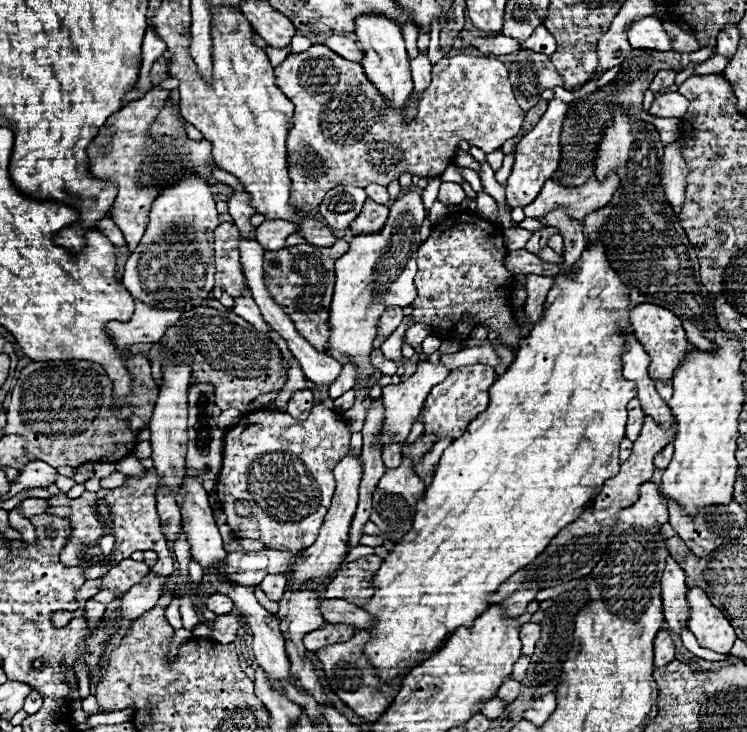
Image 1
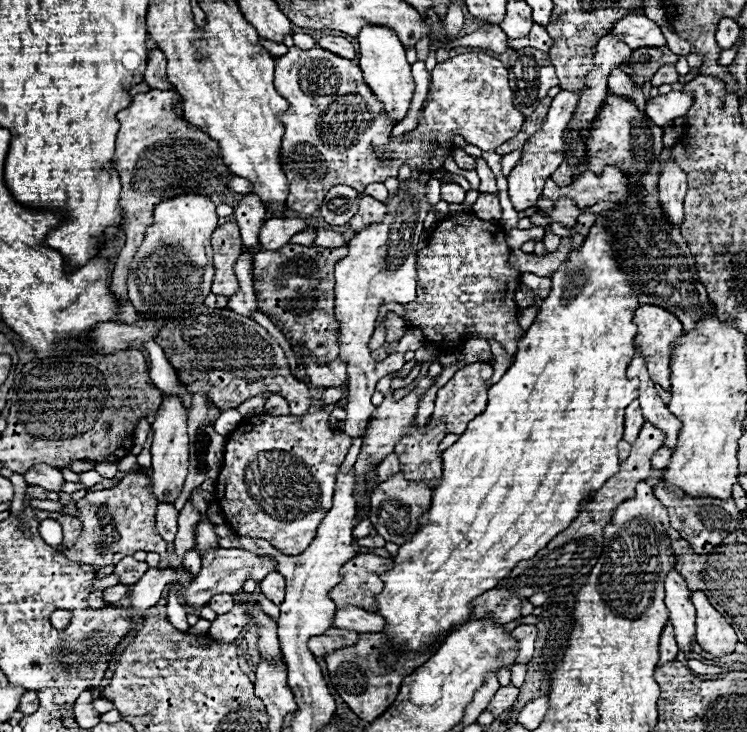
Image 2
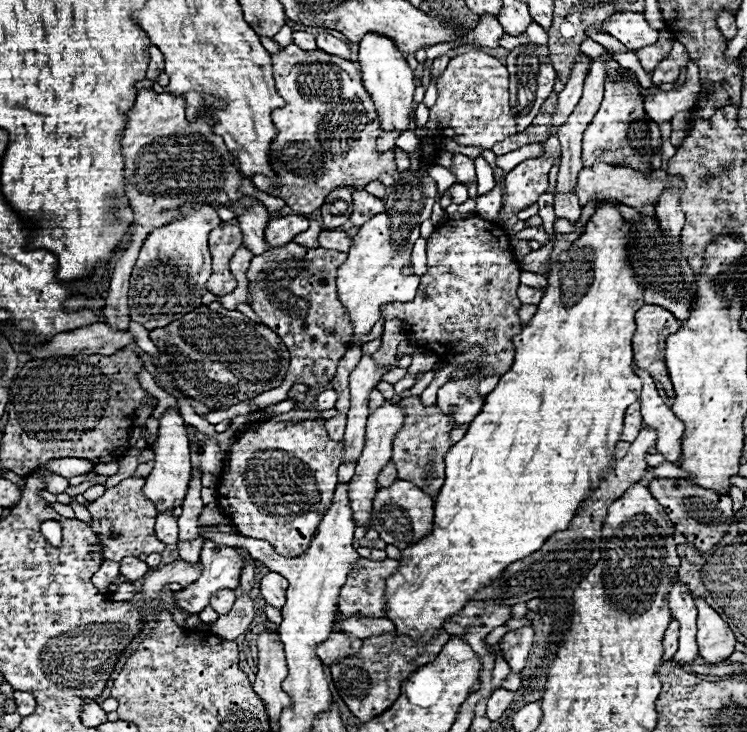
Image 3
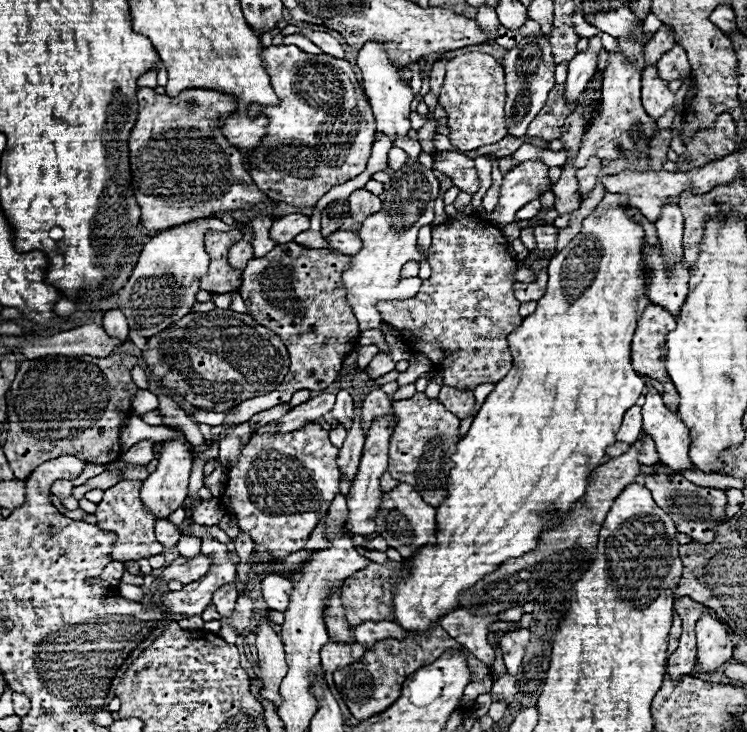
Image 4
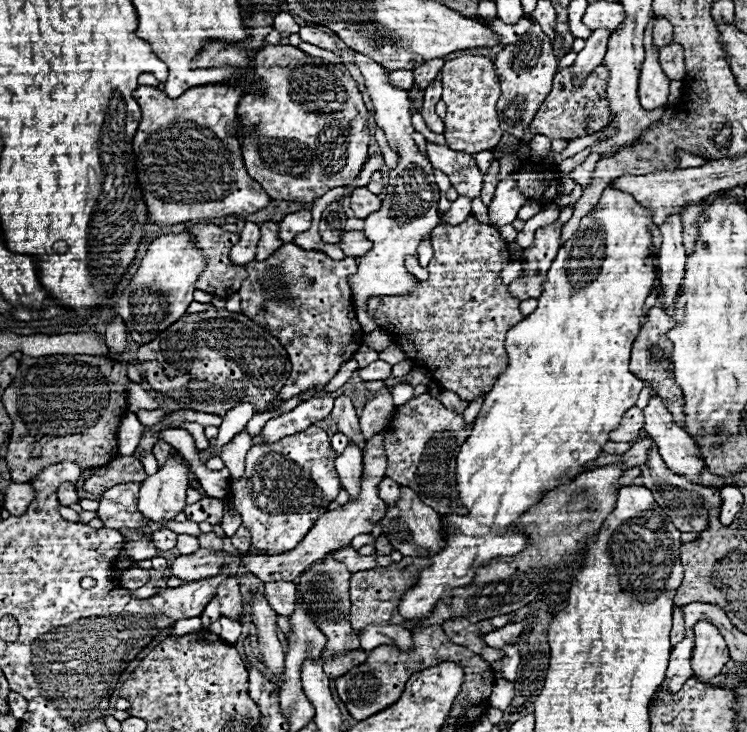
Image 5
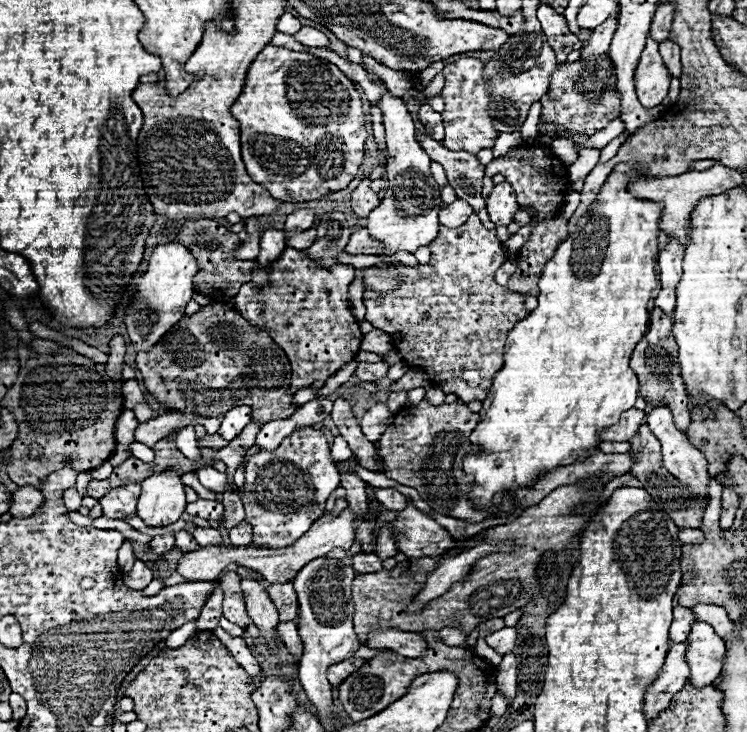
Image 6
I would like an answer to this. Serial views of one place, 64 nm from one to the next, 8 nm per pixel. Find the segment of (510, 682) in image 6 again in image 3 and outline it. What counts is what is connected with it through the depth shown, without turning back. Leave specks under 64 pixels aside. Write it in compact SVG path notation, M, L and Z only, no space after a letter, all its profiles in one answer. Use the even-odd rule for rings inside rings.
M530 626L518 628L516 632L508 632L500 640L500 648L502 648L512 672L518 672L524 668L528 652L532 648L532 640L534 640L534 630Z

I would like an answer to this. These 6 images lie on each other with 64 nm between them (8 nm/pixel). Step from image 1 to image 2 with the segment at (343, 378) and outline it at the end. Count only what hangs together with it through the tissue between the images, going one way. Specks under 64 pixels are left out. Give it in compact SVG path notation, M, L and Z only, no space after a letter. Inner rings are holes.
M346 386L344 388L326 388L324 394L322 394L322 406L328 406L328 404L336 404L342 394L346 392Z

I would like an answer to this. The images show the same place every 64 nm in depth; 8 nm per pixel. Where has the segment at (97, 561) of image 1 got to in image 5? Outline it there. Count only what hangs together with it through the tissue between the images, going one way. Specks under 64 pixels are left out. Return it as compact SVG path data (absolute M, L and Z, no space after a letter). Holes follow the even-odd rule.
M128 482L128 484L118 484L110 490L106 490L100 500L98 518L104 520L104 524L108 528L116 528L116 530L132 528L138 534L142 534L140 526L151 521L142 518L142 514L136 508L138 488L140 488L138 482ZM142 534L142 540L124 540L124 550L134 562L158 556L158 550L154 548L150 534Z

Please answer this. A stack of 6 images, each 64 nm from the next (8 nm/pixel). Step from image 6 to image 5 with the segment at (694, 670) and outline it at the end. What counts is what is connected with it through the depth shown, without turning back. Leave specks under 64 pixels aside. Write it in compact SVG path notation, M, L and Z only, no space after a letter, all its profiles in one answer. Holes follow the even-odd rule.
M702 620L694 624L694 650L692 650L692 668L694 678L698 682L708 682L714 676L720 674L724 664L730 660L728 646L724 638L720 636L718 628L714 628L710 622Z

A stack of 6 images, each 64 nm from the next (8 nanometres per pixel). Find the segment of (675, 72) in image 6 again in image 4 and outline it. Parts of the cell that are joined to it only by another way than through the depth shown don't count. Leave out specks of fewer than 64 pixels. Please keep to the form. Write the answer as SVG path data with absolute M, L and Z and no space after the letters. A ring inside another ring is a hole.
M674 44L668 52L664 52L656 66L658 66L658 76L662 76L662 80L666 80L666 82L682 80L690 74L686 52L680 44Z

